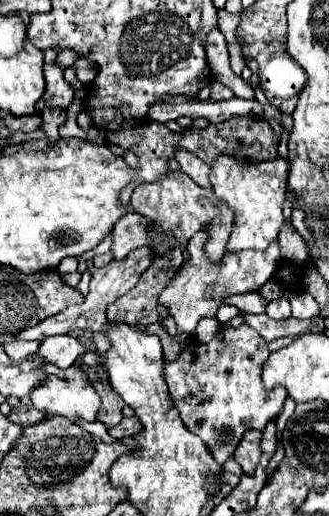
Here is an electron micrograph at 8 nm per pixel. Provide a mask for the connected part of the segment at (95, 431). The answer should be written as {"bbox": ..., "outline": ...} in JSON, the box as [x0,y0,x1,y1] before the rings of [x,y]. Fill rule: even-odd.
{"bbox":[78,421,116,443],"outline":[[[78,421],[78,423],[83,427],[83,429],[91,433],[95,437],[99,437],[105,443],[114,443],[116,442],[109,434],[105,426],[96,421],[94,423],[88,423],[85,421]]]}

